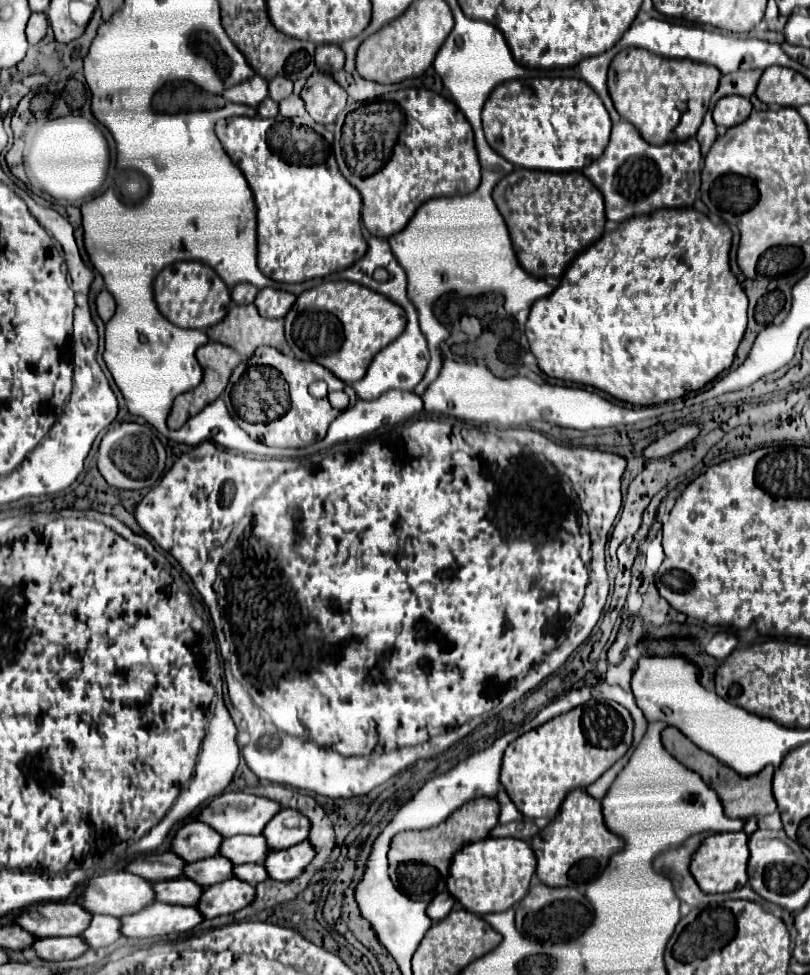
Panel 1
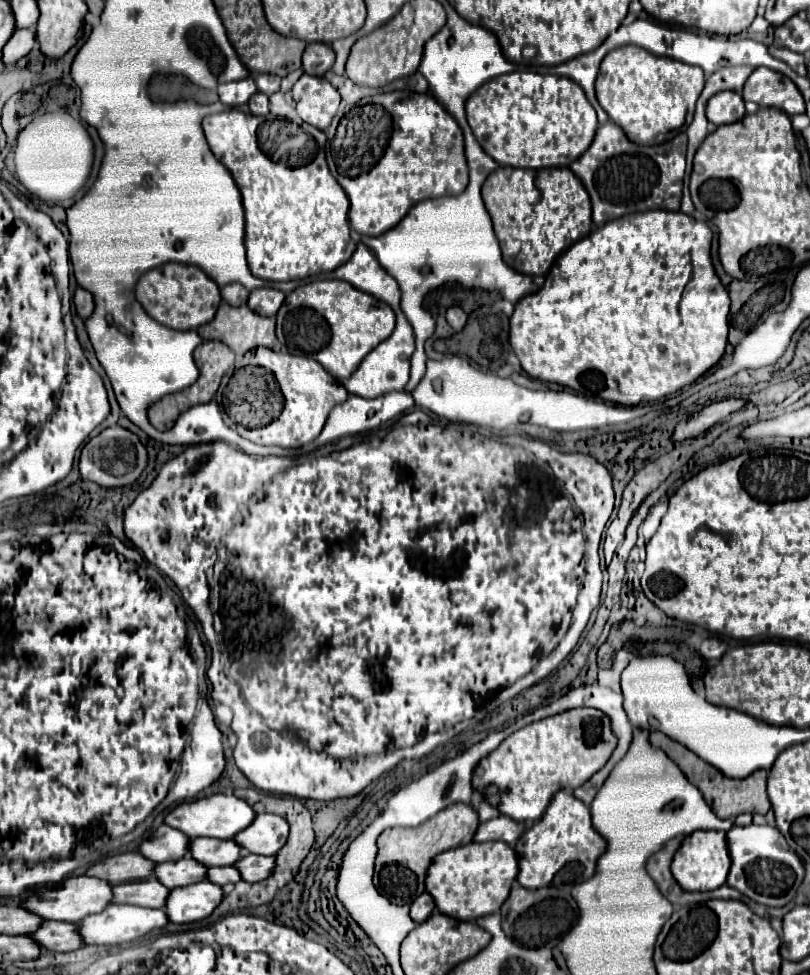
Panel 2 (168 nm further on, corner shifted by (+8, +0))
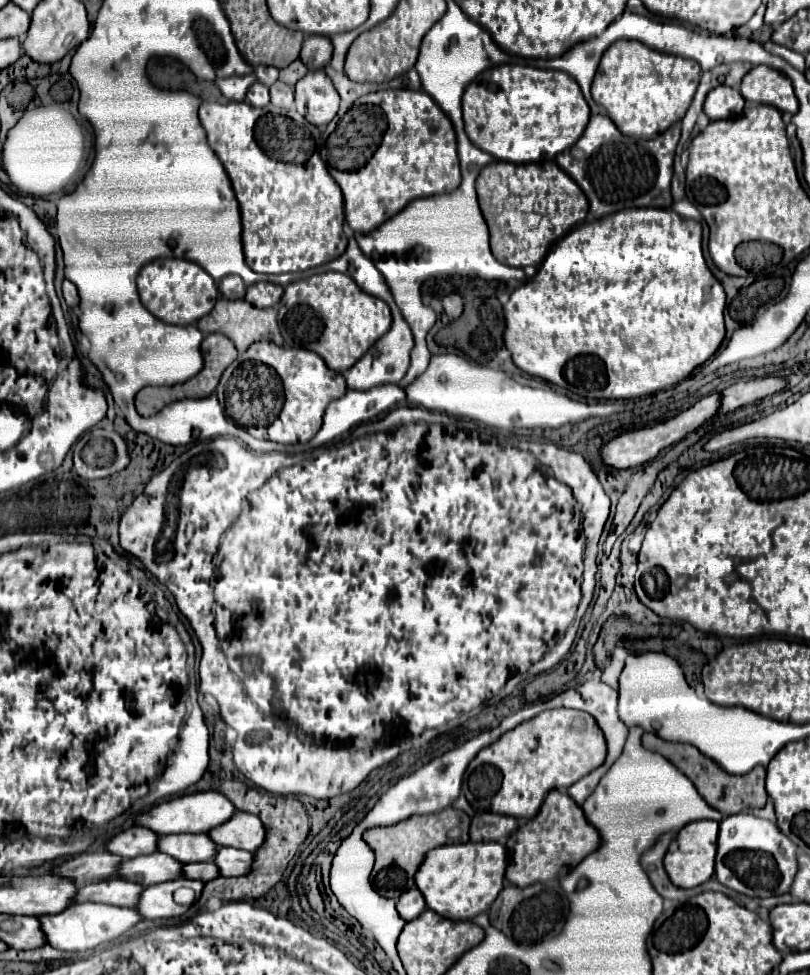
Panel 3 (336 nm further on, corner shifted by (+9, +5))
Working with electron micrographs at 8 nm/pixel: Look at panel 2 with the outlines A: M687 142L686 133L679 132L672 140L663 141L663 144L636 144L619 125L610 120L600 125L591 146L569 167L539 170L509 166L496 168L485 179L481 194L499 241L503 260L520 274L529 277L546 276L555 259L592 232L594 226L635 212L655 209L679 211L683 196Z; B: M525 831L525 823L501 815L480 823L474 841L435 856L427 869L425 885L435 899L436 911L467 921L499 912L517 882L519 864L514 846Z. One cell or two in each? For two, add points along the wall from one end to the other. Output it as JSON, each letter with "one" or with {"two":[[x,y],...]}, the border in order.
{"A":{"two":[[567,167],[578,177],[586,190],[591,202],[591,221],[594,225]]},"B":{"two":[[474,841],[499,840],[505,841],[513,847]]}}

